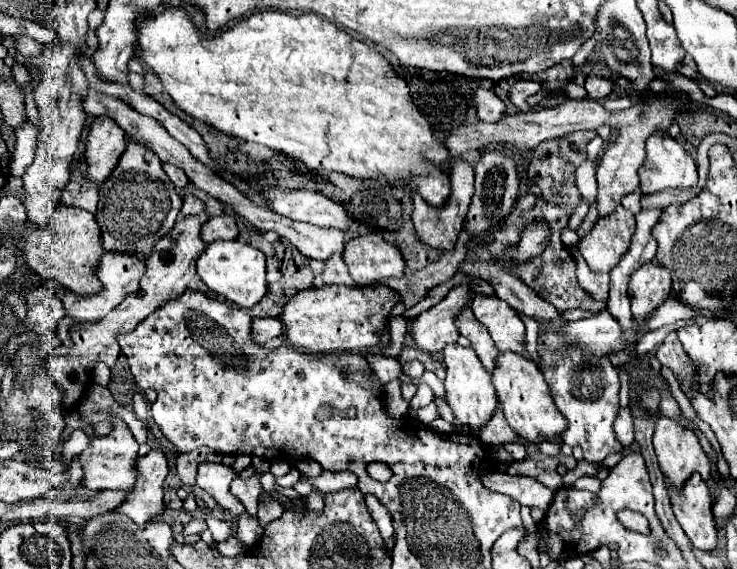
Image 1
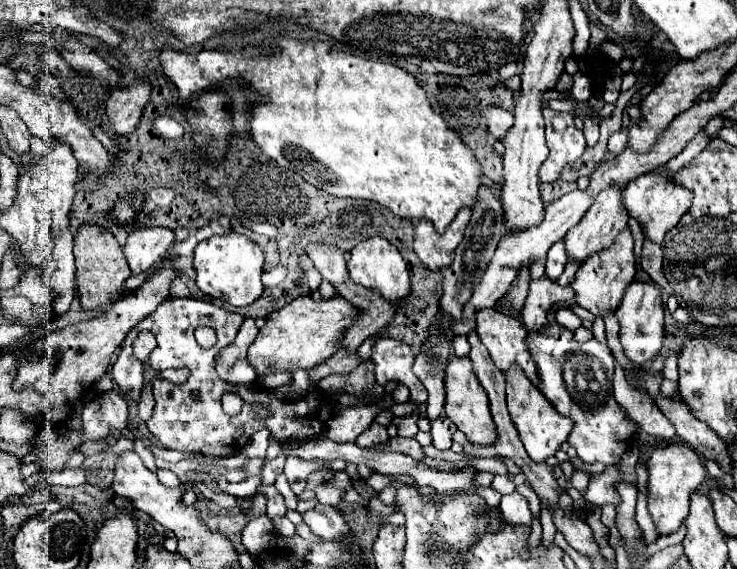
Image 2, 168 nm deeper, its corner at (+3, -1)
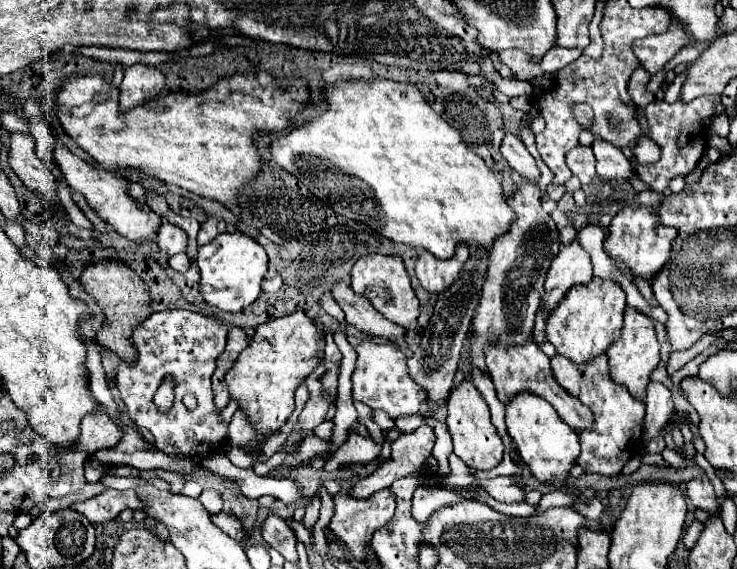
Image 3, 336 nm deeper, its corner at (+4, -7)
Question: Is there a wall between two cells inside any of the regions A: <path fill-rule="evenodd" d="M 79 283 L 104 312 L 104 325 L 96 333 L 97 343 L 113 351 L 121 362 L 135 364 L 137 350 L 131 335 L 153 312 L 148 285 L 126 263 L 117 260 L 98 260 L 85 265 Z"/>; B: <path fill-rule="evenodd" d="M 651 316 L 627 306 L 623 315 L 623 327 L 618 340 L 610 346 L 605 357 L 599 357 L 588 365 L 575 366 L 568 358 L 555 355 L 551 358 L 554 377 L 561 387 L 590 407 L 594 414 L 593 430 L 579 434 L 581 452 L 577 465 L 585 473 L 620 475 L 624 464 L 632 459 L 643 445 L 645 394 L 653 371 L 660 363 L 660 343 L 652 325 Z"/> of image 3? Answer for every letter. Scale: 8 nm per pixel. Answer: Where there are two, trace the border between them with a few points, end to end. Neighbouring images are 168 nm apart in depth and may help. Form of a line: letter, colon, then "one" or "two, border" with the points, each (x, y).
A: one
B: two, border (605, 356), (610, 379), (615, 384), (622, 385), (635, 398), (643, 400)

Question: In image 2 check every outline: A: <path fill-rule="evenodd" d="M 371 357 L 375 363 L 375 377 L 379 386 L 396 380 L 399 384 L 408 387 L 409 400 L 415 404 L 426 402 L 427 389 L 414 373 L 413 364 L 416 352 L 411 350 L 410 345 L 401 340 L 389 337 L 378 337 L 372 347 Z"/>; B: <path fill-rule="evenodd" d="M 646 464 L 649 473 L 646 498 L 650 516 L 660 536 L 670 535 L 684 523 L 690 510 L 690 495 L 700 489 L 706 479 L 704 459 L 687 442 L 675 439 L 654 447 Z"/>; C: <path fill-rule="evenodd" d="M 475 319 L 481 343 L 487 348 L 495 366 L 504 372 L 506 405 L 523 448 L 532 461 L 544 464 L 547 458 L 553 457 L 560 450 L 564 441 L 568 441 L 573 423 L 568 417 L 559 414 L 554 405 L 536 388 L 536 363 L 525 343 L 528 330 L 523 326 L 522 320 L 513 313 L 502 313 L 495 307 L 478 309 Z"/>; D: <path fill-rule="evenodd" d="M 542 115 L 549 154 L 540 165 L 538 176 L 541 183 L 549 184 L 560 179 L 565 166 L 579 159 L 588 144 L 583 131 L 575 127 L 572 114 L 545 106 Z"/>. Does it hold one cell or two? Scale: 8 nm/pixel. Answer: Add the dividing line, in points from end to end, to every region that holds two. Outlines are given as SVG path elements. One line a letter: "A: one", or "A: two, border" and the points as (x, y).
A: one
B: one
C: two, border (504, 372), (513, 363), (516, 363), (535, 384)
D: one

